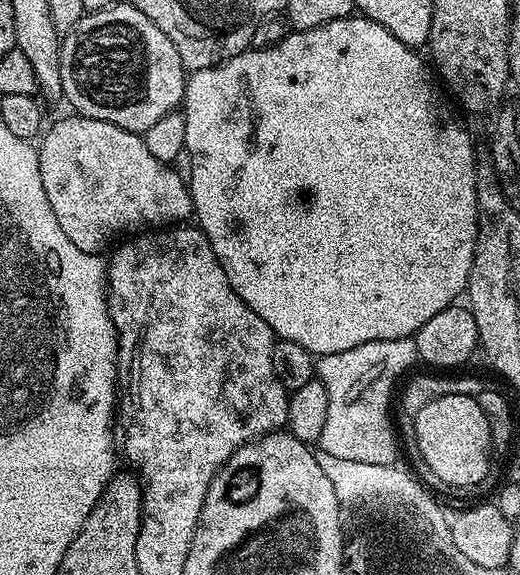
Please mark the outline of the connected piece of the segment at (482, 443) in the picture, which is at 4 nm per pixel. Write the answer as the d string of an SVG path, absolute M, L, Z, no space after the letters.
M446 394L437 400L429 400L421 412L413 415L415 422L415 446L423 457L423 462L447 486L479 486L487 478L491 470L491 437L489 436L489 420L485 420L485 412L481 412L478 397L470 394Z

